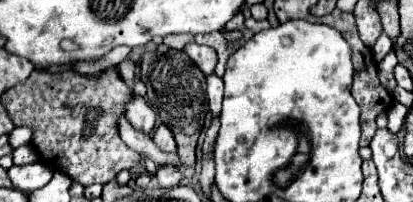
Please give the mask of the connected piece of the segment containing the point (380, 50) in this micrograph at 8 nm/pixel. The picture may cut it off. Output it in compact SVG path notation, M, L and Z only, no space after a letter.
M382 32L380 38L376 40L374 48L372 48L372 52L374 52L374 60L380 62L380 60L390 52L390 50L392 50L392 40L390 40L390 36L388 36L386 32Z

